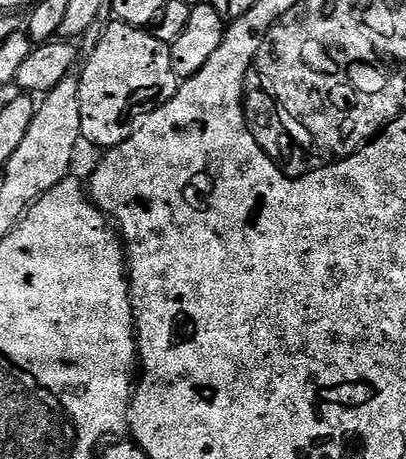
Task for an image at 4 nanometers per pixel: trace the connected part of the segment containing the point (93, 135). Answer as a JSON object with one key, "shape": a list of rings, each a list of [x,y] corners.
{"shape":[[[118,20],[99,38],[78,71],[81,100],[81,138],[84,143],[119,146],[140,120],[173,100],[181,80],[173,72],[171,47],[157,40],[150,29]]]}

